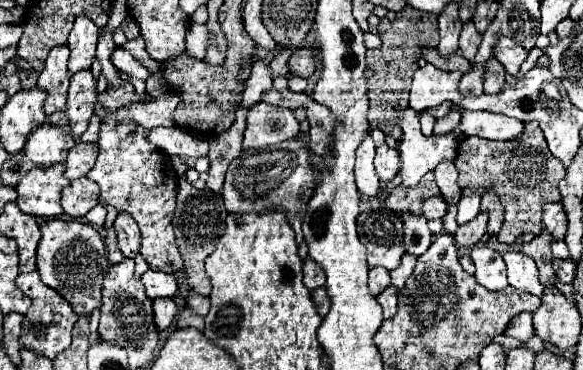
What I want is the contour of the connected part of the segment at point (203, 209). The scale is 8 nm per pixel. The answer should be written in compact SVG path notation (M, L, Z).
M179 179L173 227L175 227L177 245L179 245L183 263L185 263L187 283L199 295L209 295L209 291L211 291L211 283L203 269L203 263L215 251L219 237L225 233L225 217L227 217L227 209L223 207L223 197L219 193L213 193L209 189L199 191L187 179Z

